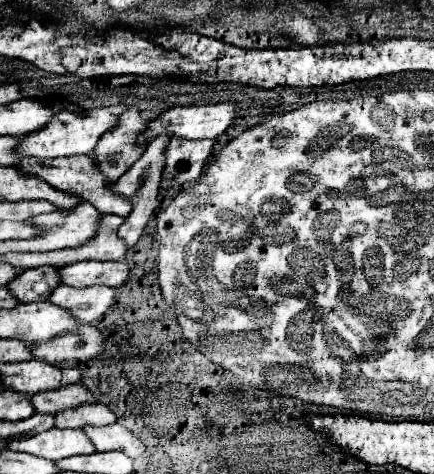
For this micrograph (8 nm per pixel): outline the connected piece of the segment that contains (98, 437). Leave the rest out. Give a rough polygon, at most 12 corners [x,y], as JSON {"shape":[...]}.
{"shape":[[127,427],[83,429],[97,451],[141,457],[147,447]]}

